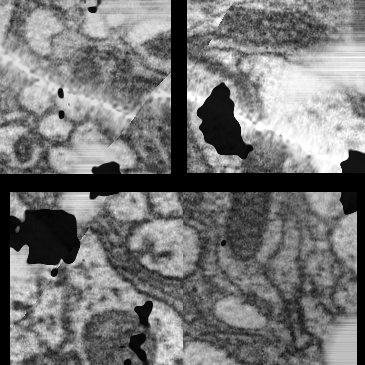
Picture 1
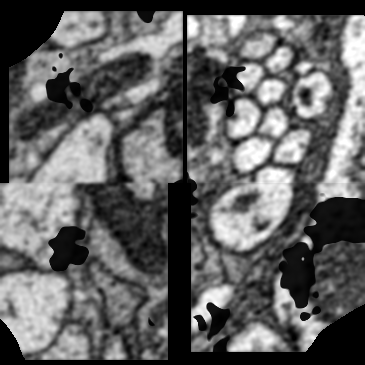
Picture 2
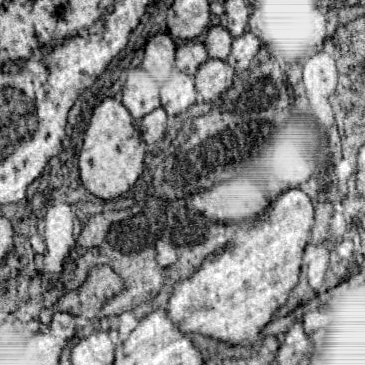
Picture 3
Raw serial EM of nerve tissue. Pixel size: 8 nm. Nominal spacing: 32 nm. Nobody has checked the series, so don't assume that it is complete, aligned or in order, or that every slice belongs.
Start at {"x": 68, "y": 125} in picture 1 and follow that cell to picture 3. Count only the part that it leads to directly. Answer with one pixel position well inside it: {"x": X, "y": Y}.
{"x": 218, "y": 42}

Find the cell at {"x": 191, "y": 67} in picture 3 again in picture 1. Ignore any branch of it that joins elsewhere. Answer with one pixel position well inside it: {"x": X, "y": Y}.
{"x": 60, "y": 157}

